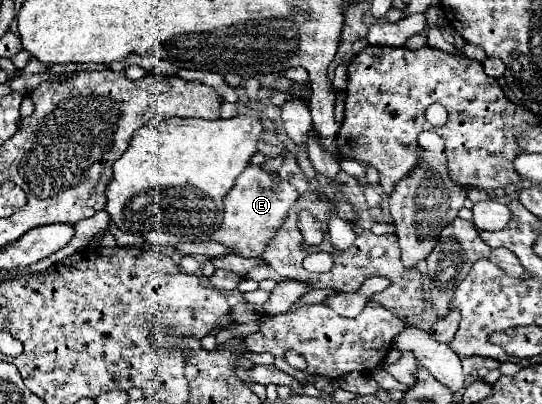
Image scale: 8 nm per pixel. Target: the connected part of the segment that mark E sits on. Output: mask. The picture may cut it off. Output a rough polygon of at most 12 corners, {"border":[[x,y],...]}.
{"border":[[247,166],[225,196],[213,240],[259,258],[299,198],[293,184]]}

